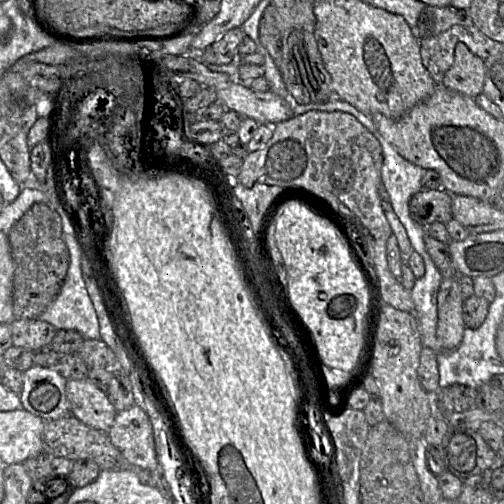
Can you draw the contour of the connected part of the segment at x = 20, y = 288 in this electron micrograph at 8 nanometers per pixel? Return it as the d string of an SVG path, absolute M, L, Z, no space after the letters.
M36 203L12 226L8 238L14 262L14 319L39 319L59 294L70 263L61 217L47 204Z

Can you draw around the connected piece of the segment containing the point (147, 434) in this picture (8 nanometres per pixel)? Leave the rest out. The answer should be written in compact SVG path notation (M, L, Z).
M137 405L117 412L107 432L125 462L151 472L158 472L152 426L147 414Z

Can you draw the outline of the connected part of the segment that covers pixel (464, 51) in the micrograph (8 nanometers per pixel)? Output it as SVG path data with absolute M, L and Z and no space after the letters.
M458 43L454 50L454 62L440 85L474 98L483 92L484 78L484 60L473 54L465 44Z

